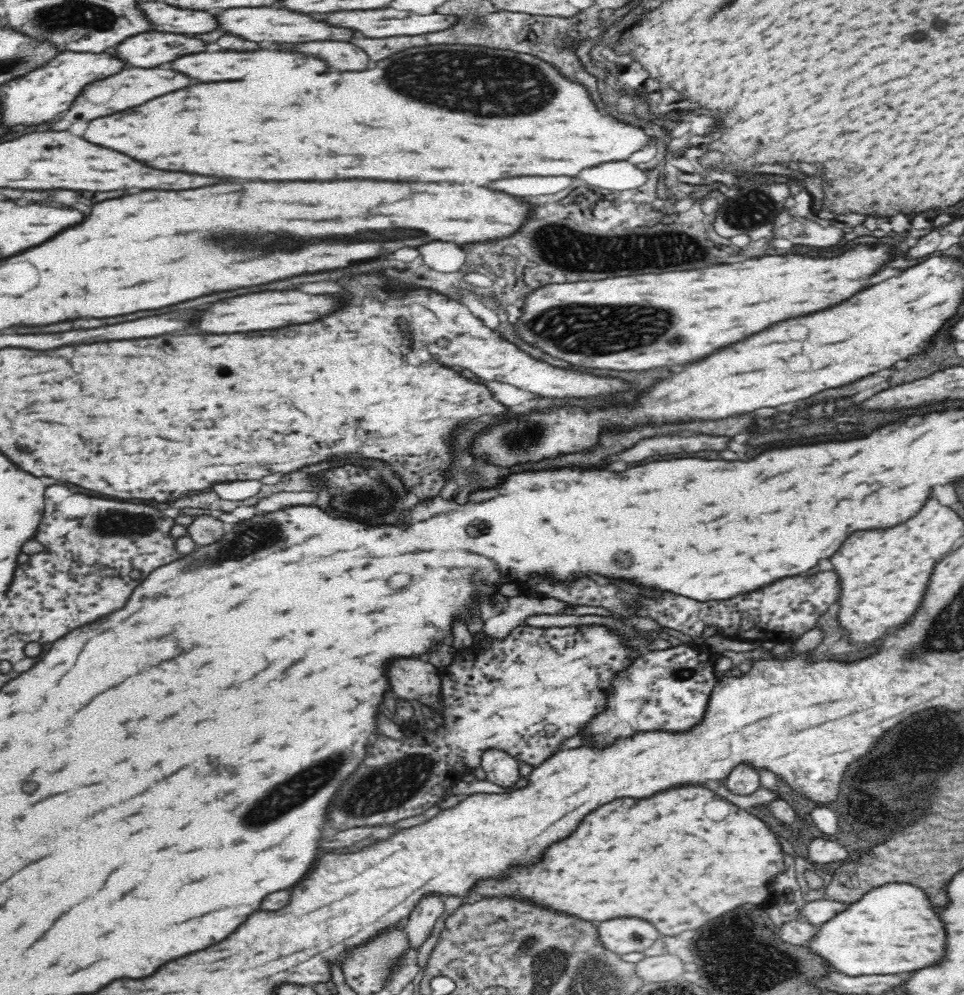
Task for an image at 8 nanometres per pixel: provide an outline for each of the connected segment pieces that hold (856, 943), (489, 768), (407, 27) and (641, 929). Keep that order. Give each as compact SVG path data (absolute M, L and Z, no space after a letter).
M884 884L868 890L860 900L820 924L816 934L802 944L802 956L820 956L836 974L846 976L896 974L932 964L942 956L942 948L942 926L922 890L912 884Z
M486 750L482 752L482 768L490 782L498 786L512 786L518 782L518 760L502 750Z
M382 8L382 10L372 10L372 12L330 12L330 14L318 14L312 16L320 22L326 22L332 28L348 28L354 32L360 32L366 38L386 38L386 36L412 36L412 34L426 34L426 32L436 32L444 30L450 24L454 24L454 18L446 18L440 14L428 14L420 16L414 12L400 12L396 8Z
M634 918L600 922L596 924L596 934L598 942L618 956L634 952L640 954L660 938L660 932L654 928L654 924Z

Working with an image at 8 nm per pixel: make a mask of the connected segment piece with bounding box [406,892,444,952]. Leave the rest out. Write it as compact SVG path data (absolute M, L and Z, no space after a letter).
M438 892L424 894L420 898L420 902L414 906L414 910L410 912L408 922L406 922L406 934L410 932L408 938L410 938L414 952L428 940L428 936L442 912L444 912L444 898Z

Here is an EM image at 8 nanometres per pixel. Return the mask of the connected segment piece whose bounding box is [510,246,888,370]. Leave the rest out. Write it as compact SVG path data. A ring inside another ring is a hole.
M858 246L838 258L804 258L804 256L762 256L762 258L748 258L744 262L734 262L734 264L720 264L720 266L708 266L708 268L698 268L698 270L686 270L686 272L662 272L662 274L640 274L640 276L626 276L626 278L606 278L606 280L592 280L592 282L566 282L566 284L546 284L530 292L522 300L522 314L516 322L510 322L514 334L518 340L522 340L528 346L534 346L542 350L544 354L564 360L572 366L586 366L586 368L600 368L600 370L648 370L656 366L674 366L674 364L688 364L692 360L700 360L714 352L716 348L734 344L742 340L748 334L754 334L762 328L768 328L770 324L778 320L786 320L792 316L808 314L822 310L830 304L836 304L860 288L864 288L864 280L872 276L880 264L888 260L888 248L886 246L876 246L876 248L866 248Z

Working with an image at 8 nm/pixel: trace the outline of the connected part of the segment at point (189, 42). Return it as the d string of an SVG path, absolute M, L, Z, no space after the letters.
M142 32L126 38L114 48L114 58L136 68L154 68L186 52L200 52L204 44L180 34Z

